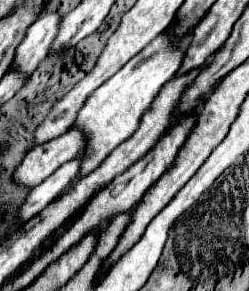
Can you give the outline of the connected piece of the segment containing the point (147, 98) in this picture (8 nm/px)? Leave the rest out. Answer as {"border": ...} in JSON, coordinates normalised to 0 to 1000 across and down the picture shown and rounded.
{"border":[[[703,89],[655,103],[590,165],[574,165],[542,199],[526,199],[446,275],[398,296],[325,371],[301,426],[325,447],[341,447],[357,474],[357,509],[341,515],[341,529],[357,536],[333,543],[341,557],[325,564],[325,598],[309,605],[309,619],[382,584],[406,564],[406,543],[430,543],[438,522],[462,515],[462,502],[478,502],[550,447],[566,392],[598,378],[647,296],[663,296],[663,282],[679,282],[679,268],[695,268],[727,241],[727,213],[743,199],[743,172],[759,165],[767,117],[703,124],[695,96]]]}

